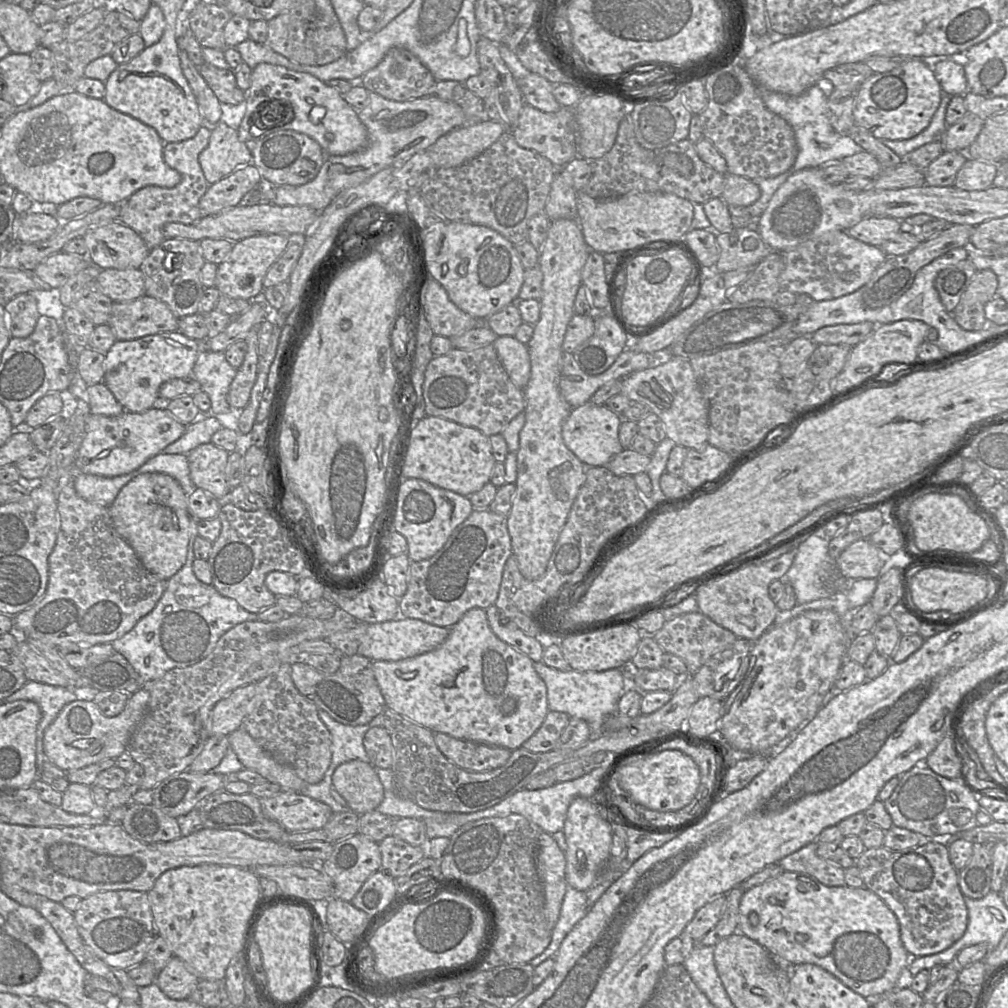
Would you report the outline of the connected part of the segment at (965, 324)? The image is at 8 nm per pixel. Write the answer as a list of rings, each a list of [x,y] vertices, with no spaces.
[[[990,269],[976,271],[958,305],[950,312],[965,330],[979,331],[986,321],[984,307],[997,295],[998,278]]]

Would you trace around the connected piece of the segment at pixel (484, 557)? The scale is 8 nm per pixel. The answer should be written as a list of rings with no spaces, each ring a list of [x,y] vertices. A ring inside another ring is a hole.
[[[488,508],[473,509],[433,557],[410,563],[407,589],[399,599],[399,615],[451,628],[469,609],[486,610],[498,597],[502,572],[510,555],[507,517]]]

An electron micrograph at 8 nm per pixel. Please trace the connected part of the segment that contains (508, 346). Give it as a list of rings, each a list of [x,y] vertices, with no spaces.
[[[498,336],[493,346],[510,380],[519,389],[524,389],[531,372],[527,344],[521,343],[514,336]]]

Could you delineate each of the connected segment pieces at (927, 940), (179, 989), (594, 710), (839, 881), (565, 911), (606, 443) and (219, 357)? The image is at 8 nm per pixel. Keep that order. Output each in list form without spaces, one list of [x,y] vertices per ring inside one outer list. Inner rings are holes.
[[[923,839],[919,845],[899,851],[885,847],[865,849],[855,864],[861,872],[864,887],[880,897],[897,917],[903,946],[911,957],[942,952],[965,933],[968,909],[958,884],[958,872],[949,858],[948,845],[943,841]]]
[[[173,956],[158,972],[155,983],[174,1000],[188,999],[200,979],[178,957]]]
[[[533,662],[533,668],[546,685],[548,711],[563,712],[570,718],[586,721],[590,729],[589,740],[596,740],[603,735],[605,718],[617,713],[618,700],[625,693],[620,669],[599,672],[559,671],[543,662]]]
[[[817,840],[782,858],[779,865],[785,871],[809,874],[826,886],[844,886],[845,869],[817,855]]]
[[[568,887],[563,899],[559,919],[552,930],[549,946],[529,963],[536,967],[549,957],[554,956],[566,935],[587,914],[589,909],[585,891]]]
[[[588,401],[572,408],[562,426],[562,438],[570,449],[586,467],[605,466],[616,454],[623,450],[619,441],[621,416],[610,410],[605,404],[596,405]]]
[[[206,348],[200,351],[188,377],[196,379],[201,384],[202,391],[208,394],[212,414],[227,414],[232,411],[227,395],[237,371],[227,361],[225,352],[213,352]]]

